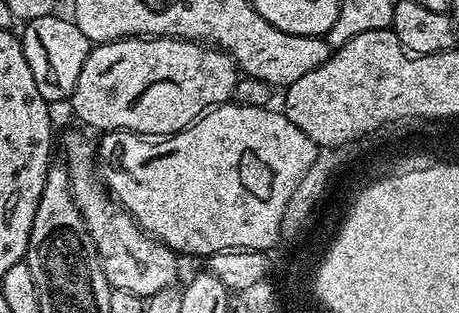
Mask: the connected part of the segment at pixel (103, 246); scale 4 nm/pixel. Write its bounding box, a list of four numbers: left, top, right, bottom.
[63,135,177,297]

